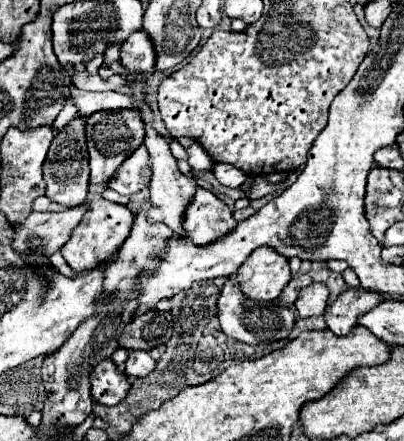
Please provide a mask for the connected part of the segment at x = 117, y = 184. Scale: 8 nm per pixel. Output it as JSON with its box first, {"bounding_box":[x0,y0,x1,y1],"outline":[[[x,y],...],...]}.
{"bounding_box":[108,144,152,196],"outline":[[[142,144],[136,152],[132,152],[130,158],[124,160],[124,164],[116,170],[116,174],[110,178],[108,188],[116,190],[118,194],[132,196],[146,188],[152,178],[152,168],[150,168],[150,156],[146,152],[146,146]]]}

